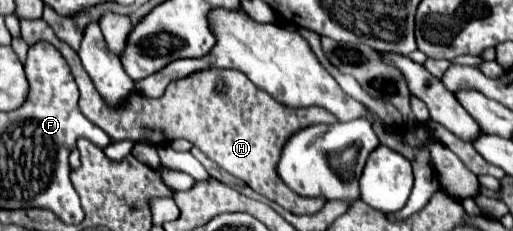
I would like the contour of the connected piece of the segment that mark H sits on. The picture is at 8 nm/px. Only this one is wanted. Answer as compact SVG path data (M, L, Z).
M41 18L35 22L21 22L21 36L29 46L37 44L39 40L45 40L61 52L79 86L81 98L78 105L81 112L95 126L99 126L111 140L151 140L155 144L165 144L177 138L185 138L193 146L203 150L223 170L243 180L249 188L277 202L285 210L293 214L315 214L323 208L323 202L319 202L319 198L297 198L297 194L291 194L291 190L287 190L287 186L279 182L275 166L279 162L279 148L283 146L289 134L311 124L335 122L335 118L331 118L327 110L297 108L297 112L293 114L271 94L257 88L239 70L203 70L199 74L193 74L191 78L171 82L159 100L145 98L135 92L129 96L125 106L113 109L99 98L99 92L91 86L91 78L87 78L87 72L83 70L79 56L65 42L53 38L53 30Z

